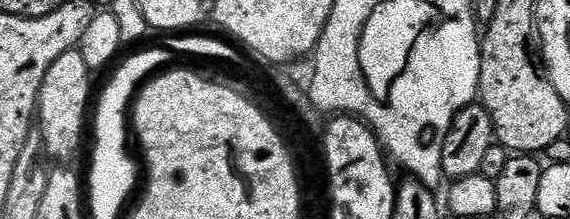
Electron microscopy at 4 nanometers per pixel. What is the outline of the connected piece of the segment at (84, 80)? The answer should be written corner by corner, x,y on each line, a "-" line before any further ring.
77,49
61,53
61,57
57,57
53,65
49,65
49,73
45,73
37,108
37,131
43,136
44,152
52,160
67,161
83,139
83,122
86,119
88,122
89,119
87,102
91,99
91,79
93,73
87,68
85,57
81,57

